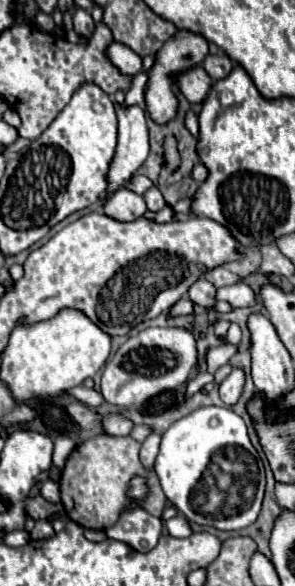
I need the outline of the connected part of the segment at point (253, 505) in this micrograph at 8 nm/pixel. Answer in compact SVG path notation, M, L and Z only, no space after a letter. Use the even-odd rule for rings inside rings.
M200 407L172 423L162 435L154 471L160 479L166 499L190 523L220 531L238 531L252 525L260 513L266 485L264 465L248 439L246 423L228 407ZM234 475L242 475L244 493L226 491L226 477L232 477L232 487L236 483ZM216 489L224 493L218 497L218 503L212 501Z

